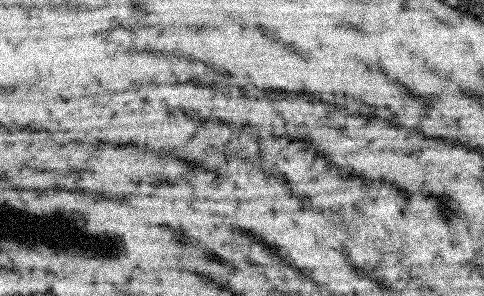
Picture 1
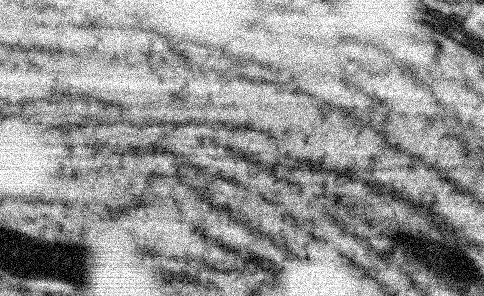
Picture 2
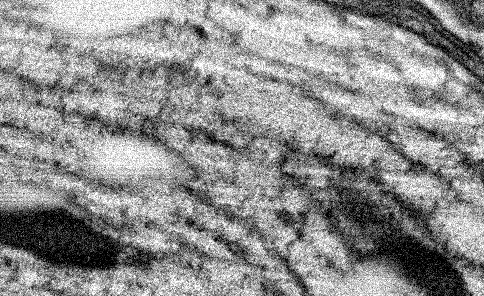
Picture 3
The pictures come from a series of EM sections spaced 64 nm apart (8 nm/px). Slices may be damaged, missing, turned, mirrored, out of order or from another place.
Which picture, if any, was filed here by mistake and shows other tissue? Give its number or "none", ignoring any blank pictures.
none

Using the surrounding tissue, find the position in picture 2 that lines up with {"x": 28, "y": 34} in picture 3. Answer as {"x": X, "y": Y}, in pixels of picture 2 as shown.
{"x": 29, "y": 79}

